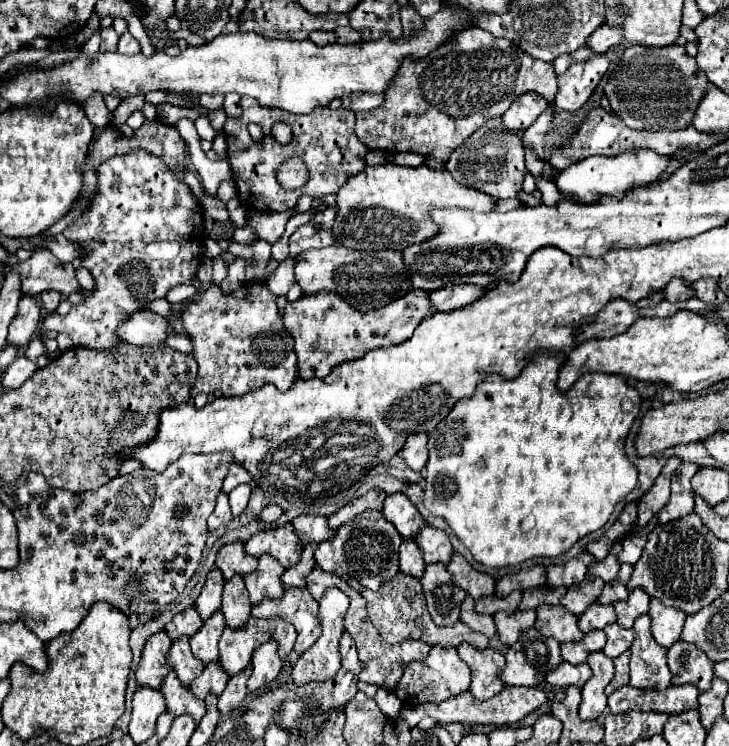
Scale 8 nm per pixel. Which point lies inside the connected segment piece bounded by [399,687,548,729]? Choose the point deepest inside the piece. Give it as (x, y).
(513, 704)

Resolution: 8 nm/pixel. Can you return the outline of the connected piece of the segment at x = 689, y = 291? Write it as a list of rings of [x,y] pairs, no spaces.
[[[672,279],[664,287],[664,295],[668,301],[686,301],[694,297],[694,289],[692,289],[692,283],[682,283],[682,279]]]

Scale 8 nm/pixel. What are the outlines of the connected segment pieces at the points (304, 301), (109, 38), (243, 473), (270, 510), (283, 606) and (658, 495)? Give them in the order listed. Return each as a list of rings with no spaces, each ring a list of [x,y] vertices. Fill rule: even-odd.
[[[412,289],[402,299],[368,313],[354,311],[330,291],[302,295],[300,299],[286,303],[284,309],[284,325],[294,339],[294,349],[298,355],[298,379],[326,377],[336,365],[350,359],[360,359],[370,349],[402,343],[412,335],[424,317],[432,315],[434,309],[428,293],[422,289]]]
[[[112,27],[100,29],[102,35],[102,43],[100,43],[100,51],[116,51],[116,43],[118,43],[118,33]]]
[[[232,463],[230,471],[224,479],[224,485],[222,485],[222,493],[230,493],[234,487],[238,487],[242,483],[252,483],[252,477],[244,467],[238,467],[236,463]]]
[[[268,505],[268,507],[264,507],[264,511],[260,513],[260,519],[266,521],[266,523],[274,523],[274,521],[280,519],[280,515],[282,515],[282,509],[280,509],[278,505]]]
[[[286,589],[280,601],[266,599],[260,605],[252,607],[252,617],[270,619],[280,617],[292,623],[298,631],[294,651],[302,655],[308,647],[314,645],[314,639],[320,635],[320,619],[318,619],[318,601],[308,593],[308,589]]]
[[[670,457],[668,463],[664,465],[662,473],[654,481],[654,485],[650,487],[650,491],[646,491],[640,497],[640,501],[638,501],[638,521],[636,521],[638,529],[646,527],[646,523],[668,503],[668,497],[670,497],[670,477],[678,469],[680,463],[682,461],[678,457]]]

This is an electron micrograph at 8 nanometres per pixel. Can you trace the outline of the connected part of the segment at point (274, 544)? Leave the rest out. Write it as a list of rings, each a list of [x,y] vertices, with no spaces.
[[[286,523],[278,529],[268,529],[268,531],[260,531],[260,533],[252,535],[250,541],[244,545],[244,549],[252,557],[272,555],[274,559],[280,561],[280,565],[284,569],[288,569],[294,563],[298,563],[298,559],[300,559],[302,545],[300,547],[298,545],[300,545],[300,539],[296,537],[292,523]]]

